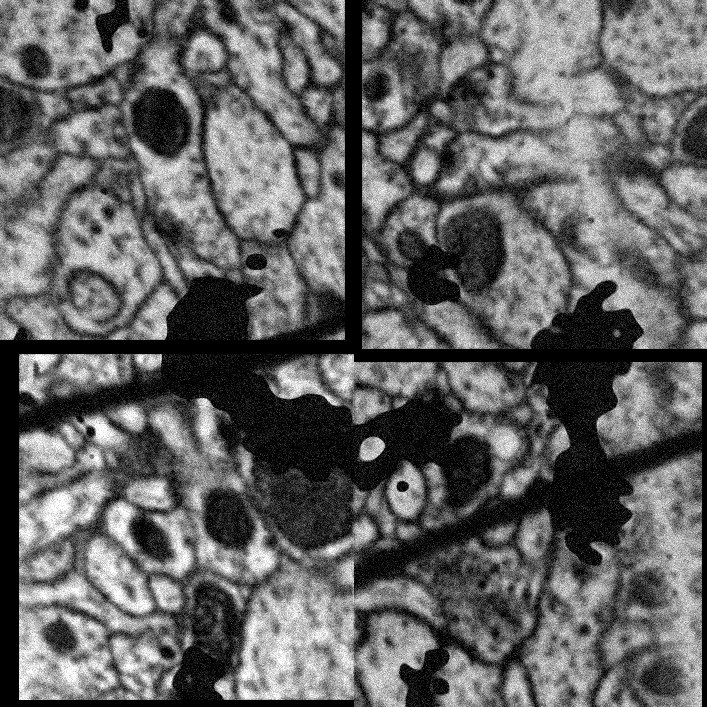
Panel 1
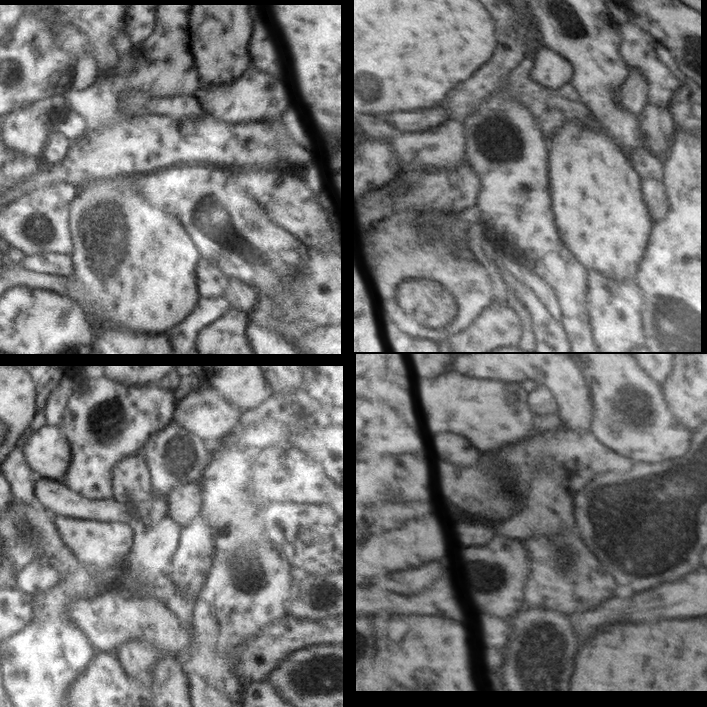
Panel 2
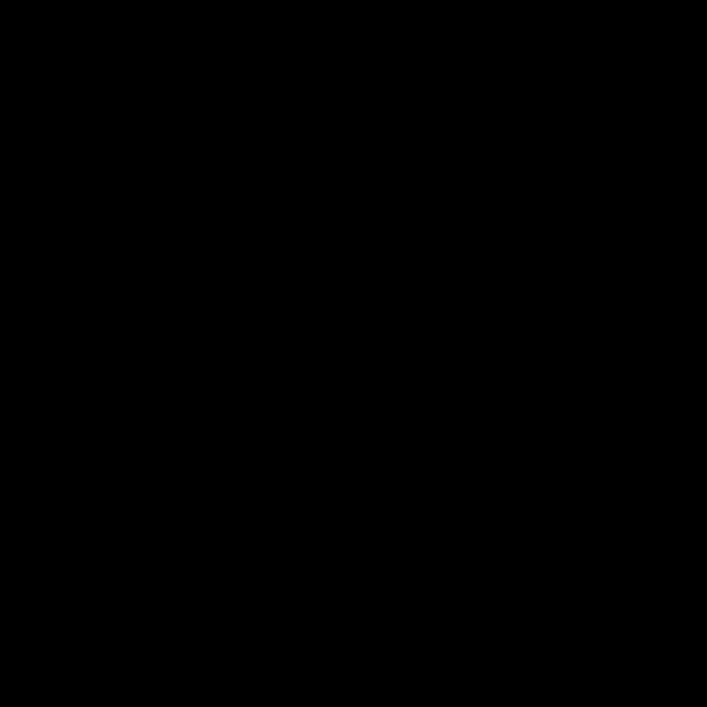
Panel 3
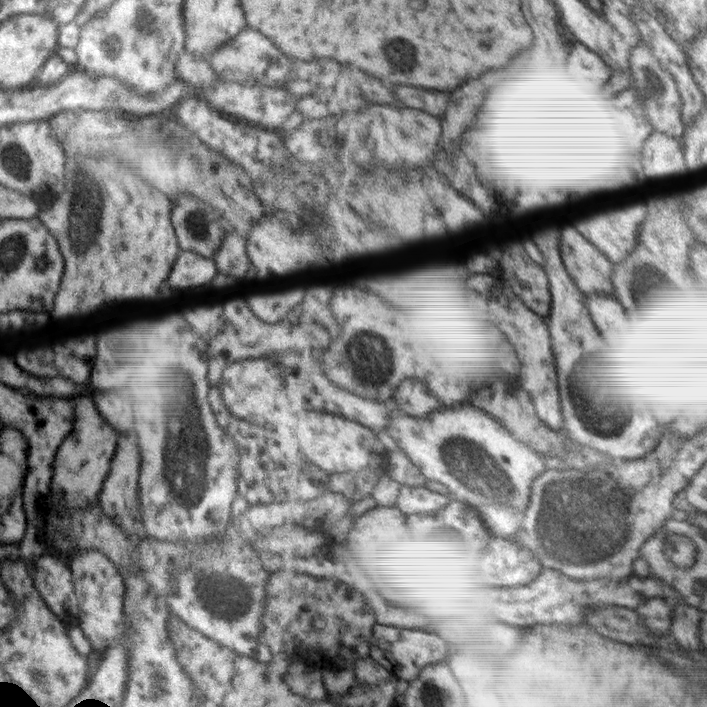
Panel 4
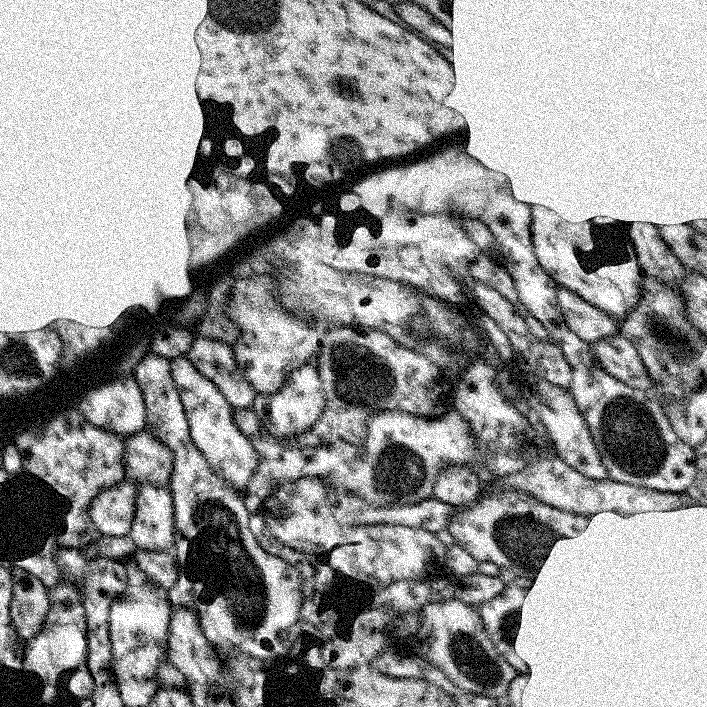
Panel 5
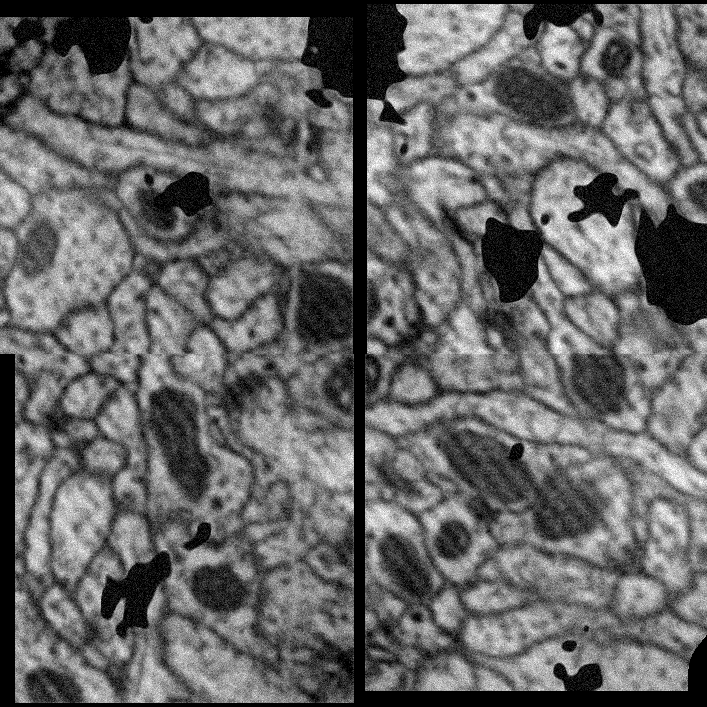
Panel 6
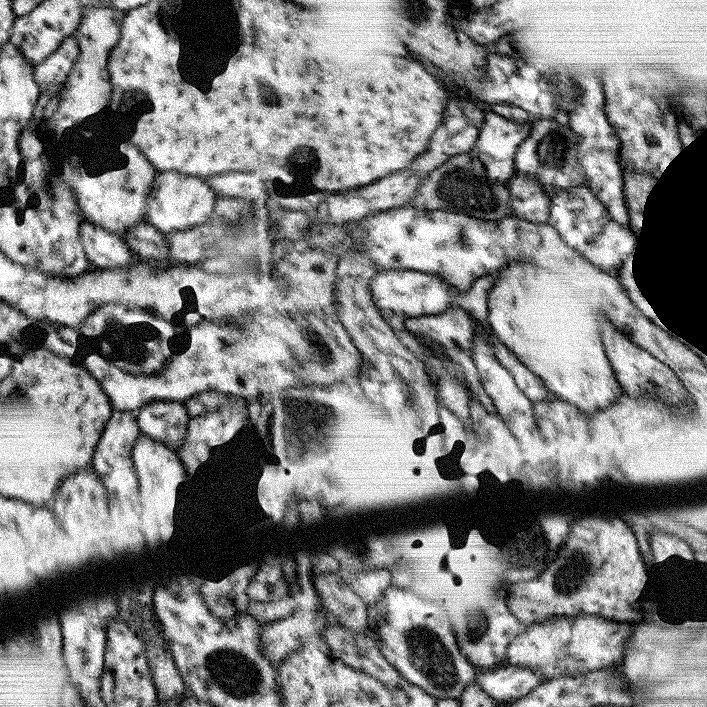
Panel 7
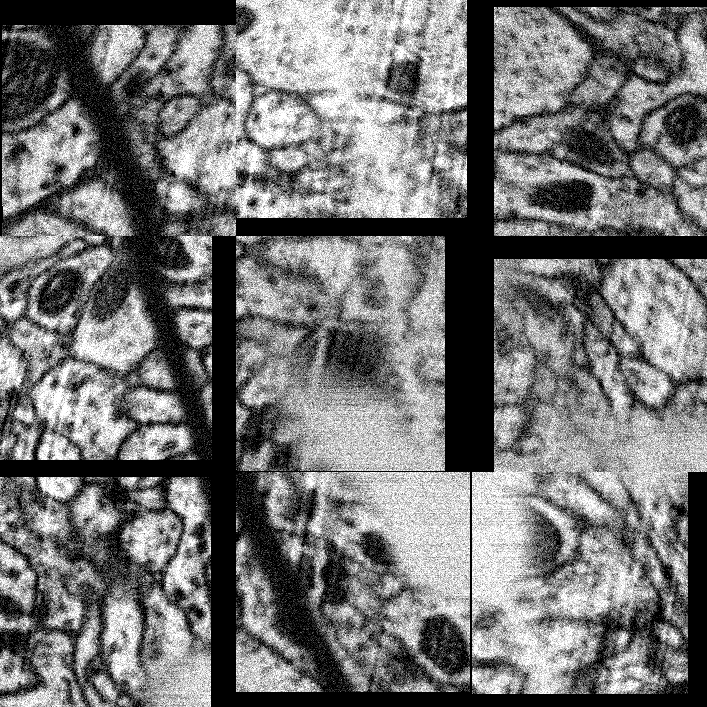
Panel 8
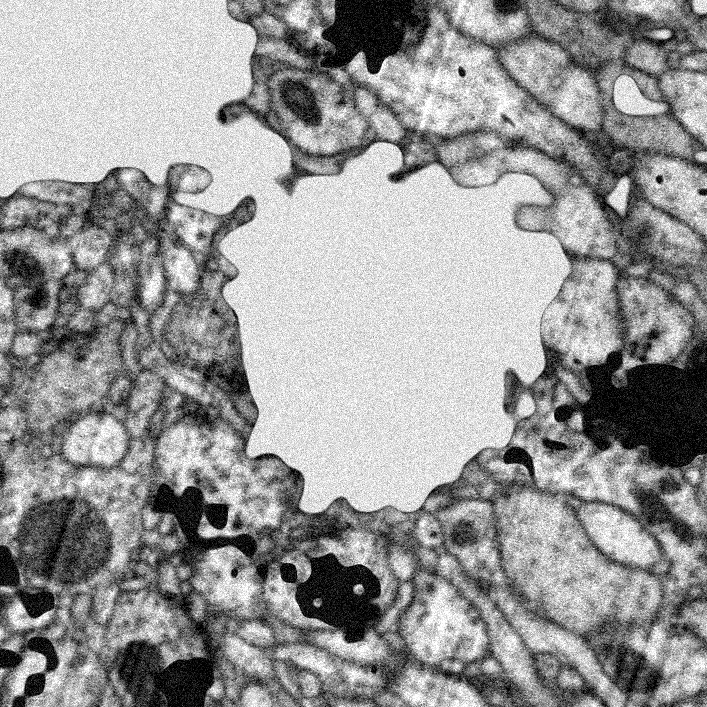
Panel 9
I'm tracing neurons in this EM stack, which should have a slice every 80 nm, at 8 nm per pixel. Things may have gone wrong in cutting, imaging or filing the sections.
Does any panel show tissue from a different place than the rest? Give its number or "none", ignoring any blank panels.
9

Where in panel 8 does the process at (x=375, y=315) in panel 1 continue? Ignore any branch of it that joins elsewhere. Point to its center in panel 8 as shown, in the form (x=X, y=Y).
(x=58, y=296)

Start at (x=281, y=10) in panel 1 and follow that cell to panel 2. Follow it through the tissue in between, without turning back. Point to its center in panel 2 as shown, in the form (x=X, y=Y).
(x=640, y=49)

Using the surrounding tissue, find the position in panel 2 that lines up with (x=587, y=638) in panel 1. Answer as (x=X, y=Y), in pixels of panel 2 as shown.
(x=246, y=644)

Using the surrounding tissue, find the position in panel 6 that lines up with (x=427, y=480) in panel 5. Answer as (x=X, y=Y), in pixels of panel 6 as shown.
(x=385, y=381)

